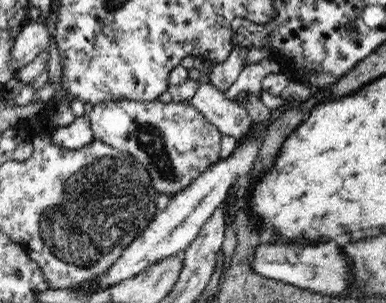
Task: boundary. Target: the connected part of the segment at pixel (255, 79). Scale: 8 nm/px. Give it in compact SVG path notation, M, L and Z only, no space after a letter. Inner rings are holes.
M271 58L247 64L241 70L238 79L231 85L231 88L223 92L223 95L232 101L236 101L244 93L254 94L257 98L260 98L263 79L269 74L282 71L284 69L279 61Z

